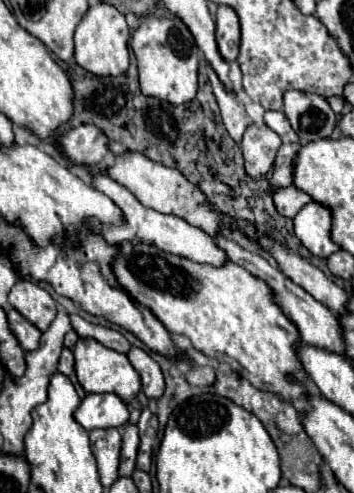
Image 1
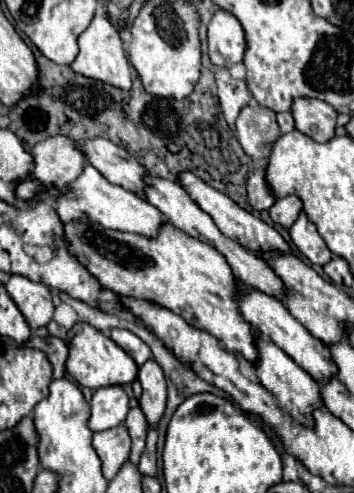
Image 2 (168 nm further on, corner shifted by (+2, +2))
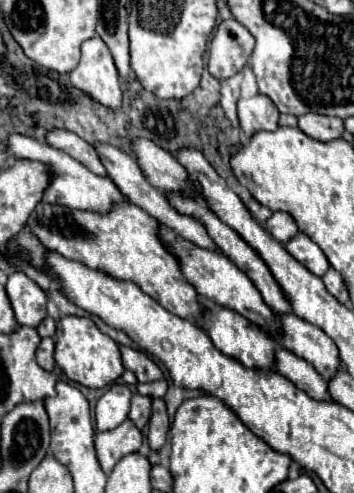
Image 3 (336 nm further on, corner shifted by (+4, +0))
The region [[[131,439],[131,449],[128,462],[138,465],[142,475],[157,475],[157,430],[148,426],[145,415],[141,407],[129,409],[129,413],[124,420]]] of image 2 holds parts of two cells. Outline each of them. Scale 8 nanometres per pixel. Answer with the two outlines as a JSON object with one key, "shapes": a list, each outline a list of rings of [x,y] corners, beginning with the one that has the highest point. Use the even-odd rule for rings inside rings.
{"shapes":[[[[141,407],[129,409],[129,413],[124,420],[124,426],[127,427],[131,439],[131,449],[128,462],[138,465],[141,453],[146,446],[146,437],[148,423]]],[[[148,426],[146,446],[141,453],[141,457],[138,463],[139,472],[142,475],[154,476],[157,475],[157,430],[152,426]]]]}

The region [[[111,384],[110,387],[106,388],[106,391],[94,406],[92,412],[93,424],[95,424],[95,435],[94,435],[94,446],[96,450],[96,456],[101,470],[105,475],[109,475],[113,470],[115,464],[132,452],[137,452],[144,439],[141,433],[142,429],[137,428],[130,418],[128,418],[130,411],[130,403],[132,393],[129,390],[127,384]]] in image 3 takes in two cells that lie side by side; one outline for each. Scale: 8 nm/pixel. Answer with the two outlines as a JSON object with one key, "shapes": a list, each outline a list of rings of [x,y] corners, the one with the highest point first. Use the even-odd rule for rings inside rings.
{"shapes":[[[[111,384],[94,406],[95,431],[113,430],[129,415],[132,393],[127,384]]],[[[127,417],[113,430],[95,431],[96,456],[105,475],[110,474],[123,456],[137,452],[141,448],[144,439],[141,430]]]]}

